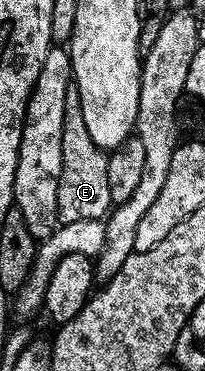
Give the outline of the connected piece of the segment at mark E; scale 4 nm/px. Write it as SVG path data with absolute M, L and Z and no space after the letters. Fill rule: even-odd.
M75 87L66 91L66 111L62 119L62 171L58 183L58 222L60 225L78 220L107 218L113 208L110 186L106 175L108 153L90 139L86 122L82 119L82 107Z

